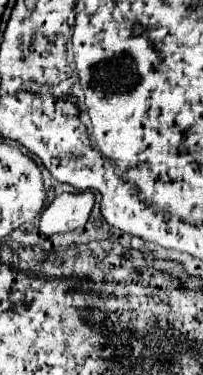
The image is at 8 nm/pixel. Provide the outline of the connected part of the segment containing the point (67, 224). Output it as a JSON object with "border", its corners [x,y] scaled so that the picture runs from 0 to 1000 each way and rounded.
{"border":[[[443,509],[305,515],[217,557],[192,611],[227,627],[256,627],[404,605],[433,589],[453,547],[463,520]]]}

